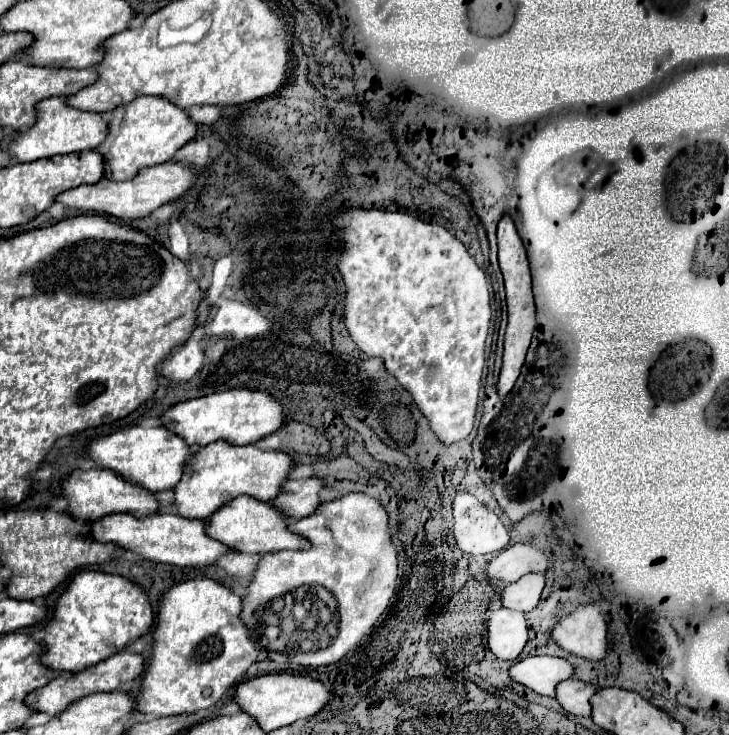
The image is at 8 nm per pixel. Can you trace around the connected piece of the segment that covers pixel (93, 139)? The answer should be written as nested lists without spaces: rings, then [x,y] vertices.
[[[49,97],[41,103],[37,103],[37,123],[21,133],[11,145],[9,153],[19,161],[37,161],[37,159],[47,159],[55,155],[65,155],[65,153],[81,153],[89,149],[97,149],[109,133],[109,125],[101,113],[85,113],[81,109],[69,107],[65,97]]]

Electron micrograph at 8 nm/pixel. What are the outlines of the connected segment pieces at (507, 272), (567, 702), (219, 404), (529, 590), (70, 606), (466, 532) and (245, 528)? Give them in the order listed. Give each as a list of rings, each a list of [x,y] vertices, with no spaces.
[[[505,213],[497,223],[497,241],[499,241],[499,267],[505,279],[505,291],[507,291],[507,309],[509,309],[509,323],[505,333],[505,351],[503,351],[503,367],[499,375],[499,395],[507,395],[521,371],[521,365],[525,361],[525,353],[531,343],[531,333],[535,329],[535,303],[531,293],[531,273],[529,273],[529,261],[523,247],[523,241],[515,229],[513,219]]]
[[[569,679],[557,685],[557,701],[561,703],[561,707],[571,713],[571,715],[581,715],[581,717],[589,717],[591,715],[591,697],[597,693],[599,689],[591,683],[579,681],[579,679]]]
[[[229,389],[223,393],[211,393],[199,399],[177,403],[163,415],[163,425],[181,435],[187,445],[209,445],[225,439],[229,443],[257,443],[259,439],[279,431],[287,421],[287,409],[281,399],[261,389]]]
[[[531,573],[531,575],[521,577],[519,581],[507,585],[501,591],[503,607],[523,611],[523,613],[531,611],[539,603],[543,585],[545,585],[545,573]]]
[[[79,571],[59,597],[53,619],[45,631],[43,663],[53,671],[83,671],[123,651],[131,641],[143,637],[153,627],[153,607],[147,591],[121,577],[103,571]]]
[[[459,493],[453,501],[455,525],[453,533],[457,545],[473,555],[485,555],[503,551],[509,545],[509,531],[491,509],[487,509],[477,497]]]
[[[241,495],[227,505],[223,505],[213,517],[209,519],[207,535],[213,539],[229,545],[231,549],[237,549],[241,553],[273,553],[283,549],[309,549],[311,543],[293,531],[289,531],[291,519],[273,507],[273,503],[265,503],[259,499],[251,499],[249,495]]]

